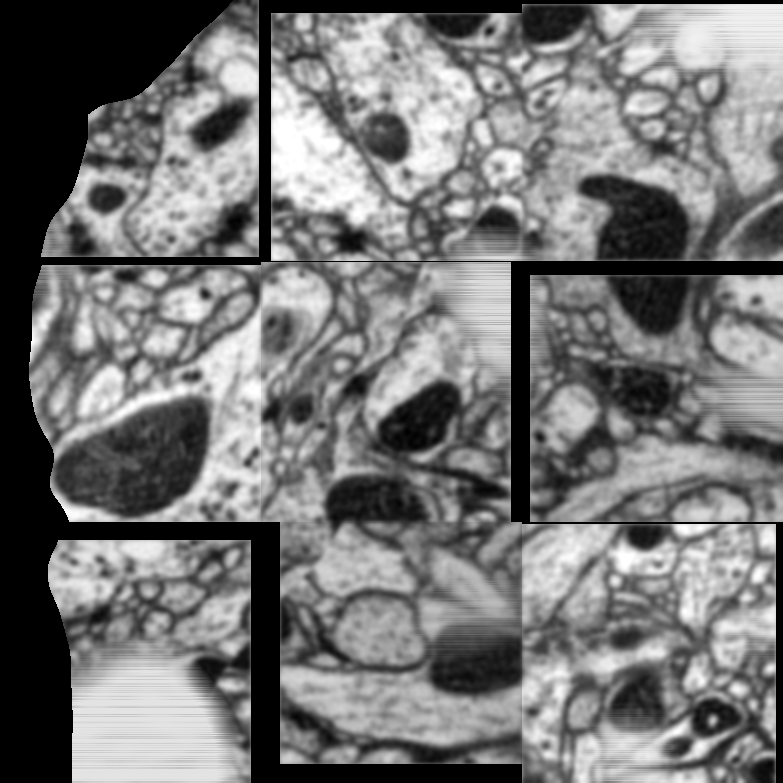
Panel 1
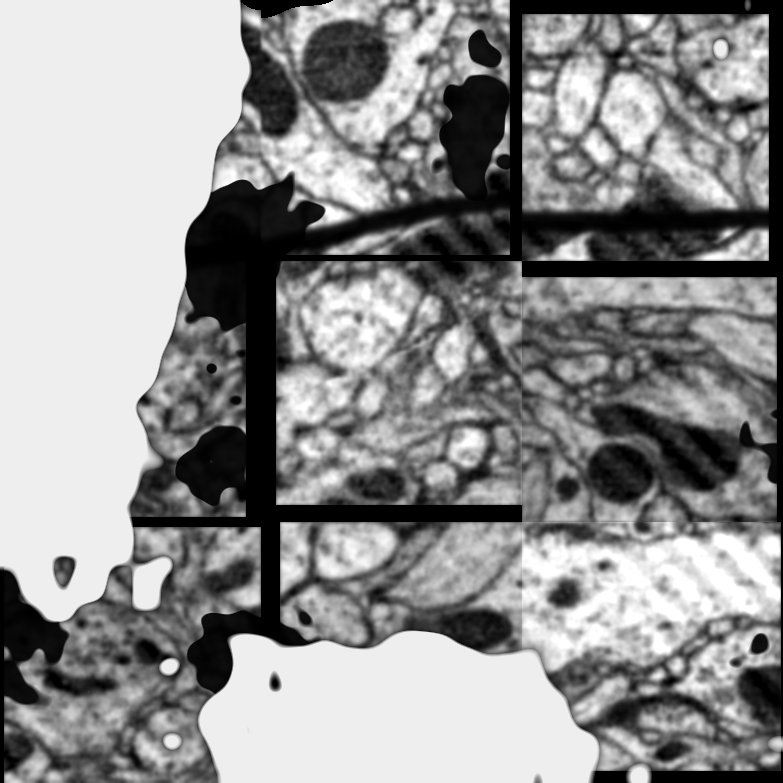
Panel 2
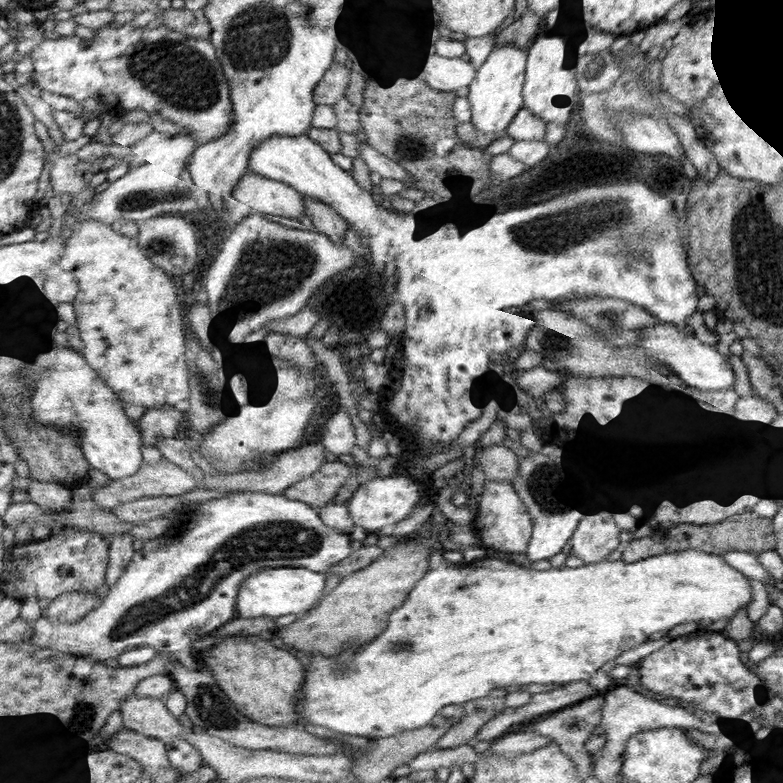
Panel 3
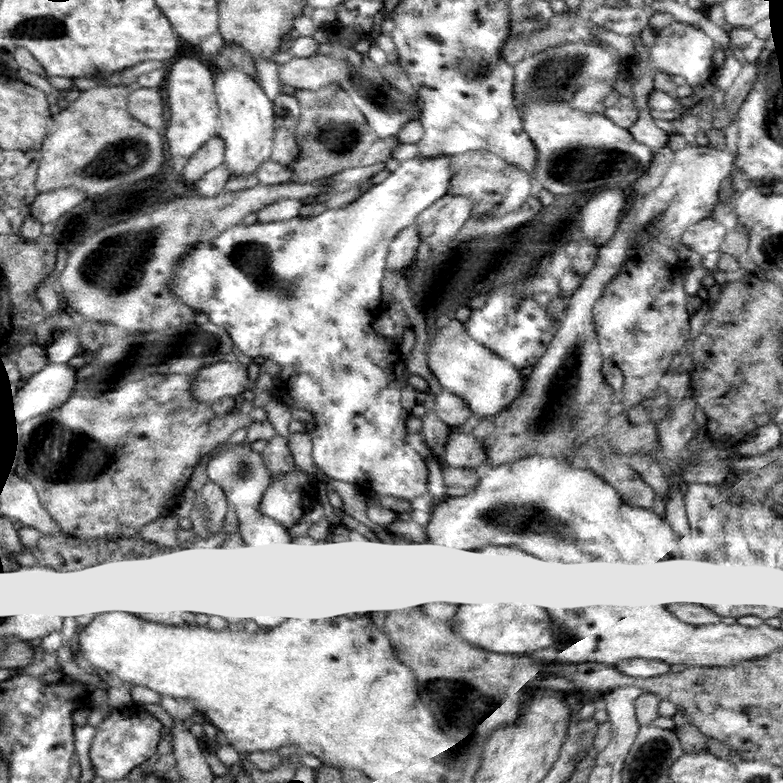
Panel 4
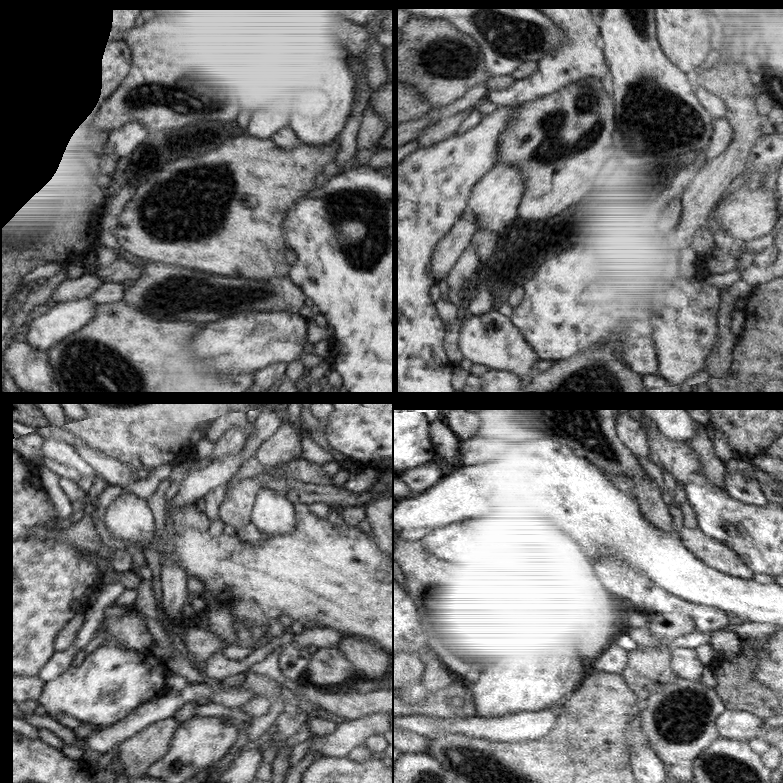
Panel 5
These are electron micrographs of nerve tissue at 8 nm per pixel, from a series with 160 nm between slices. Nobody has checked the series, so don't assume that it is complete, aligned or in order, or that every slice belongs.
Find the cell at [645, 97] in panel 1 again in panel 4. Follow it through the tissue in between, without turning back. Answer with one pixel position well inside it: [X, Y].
[384, 109]

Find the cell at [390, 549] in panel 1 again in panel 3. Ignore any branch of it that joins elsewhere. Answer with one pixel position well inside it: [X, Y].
[282, 591]

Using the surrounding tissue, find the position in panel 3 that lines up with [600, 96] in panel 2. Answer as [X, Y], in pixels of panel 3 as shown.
[525, 57]

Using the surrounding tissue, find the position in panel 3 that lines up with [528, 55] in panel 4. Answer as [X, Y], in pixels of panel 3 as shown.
[204, 46]

